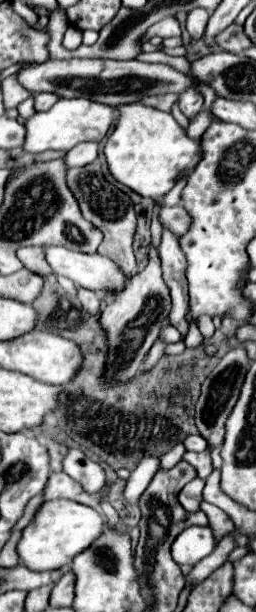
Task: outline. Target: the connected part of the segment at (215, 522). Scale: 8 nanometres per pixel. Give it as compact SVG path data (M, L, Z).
M202 502L200 510L208 516L208 524L210 524L210 528L214 530L216 538L222 538L224 534L228 534L228 532L234 532L234 530L236 530L236 524L230 520L230 516L228 516L224 510L216 508L214 504Z

